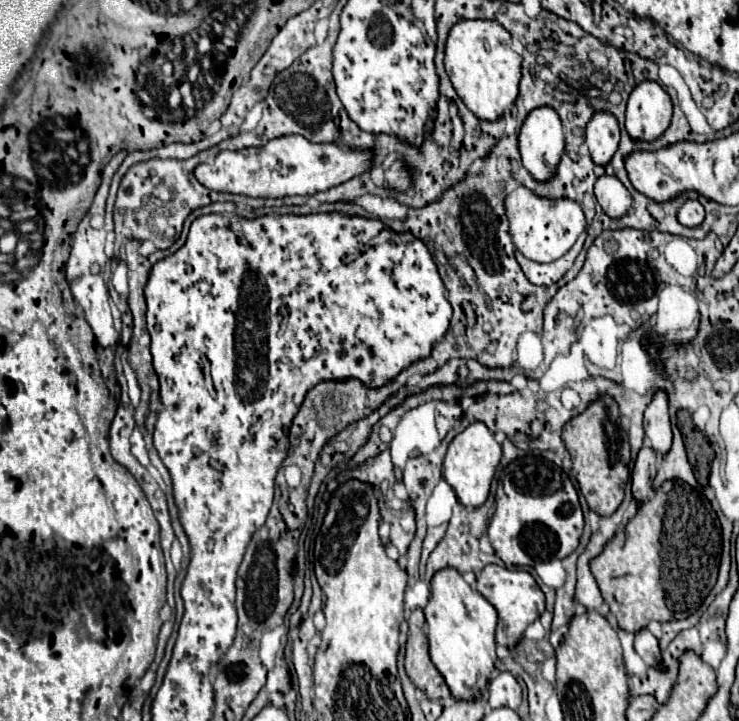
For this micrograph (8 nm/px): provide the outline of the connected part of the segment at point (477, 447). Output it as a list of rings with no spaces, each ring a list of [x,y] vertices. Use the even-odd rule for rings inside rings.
[[[475,421],[465,431],[455,435],[455,439],[447,447],[447,455],[443,461],[443,475],[445,481],[455,489],[457,499],[463,505],[479,507],[485,503],[499,459],[501,459],[501,445],[495,441],[495,435],[489,431],[485,423]]]

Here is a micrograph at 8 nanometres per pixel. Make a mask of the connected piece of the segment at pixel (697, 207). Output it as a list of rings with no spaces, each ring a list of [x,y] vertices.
[[[689,199],[689,201],[685,201],[681,205],[677,217],[679,217],[679,223],[681,225],[685,225],[685,227],[697,227],[705,219],[705,209],[703,209],[703,205],[699,201]]]

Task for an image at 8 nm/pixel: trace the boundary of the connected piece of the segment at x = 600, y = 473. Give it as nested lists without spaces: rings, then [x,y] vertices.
[[[601,395],[563,427],[563,443],[573,457],[573,475],[589,507],[599,515],[611,515],[623,501],[623,489],[629,481],[629,437],[621,427],[617,401]]]

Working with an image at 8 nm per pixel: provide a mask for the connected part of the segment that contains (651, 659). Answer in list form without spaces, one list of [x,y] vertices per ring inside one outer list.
[[[645,627],[635,633],[635,651],[647,665],[659,665],[661,663],[661,651],[657,645],[655,635]]]

